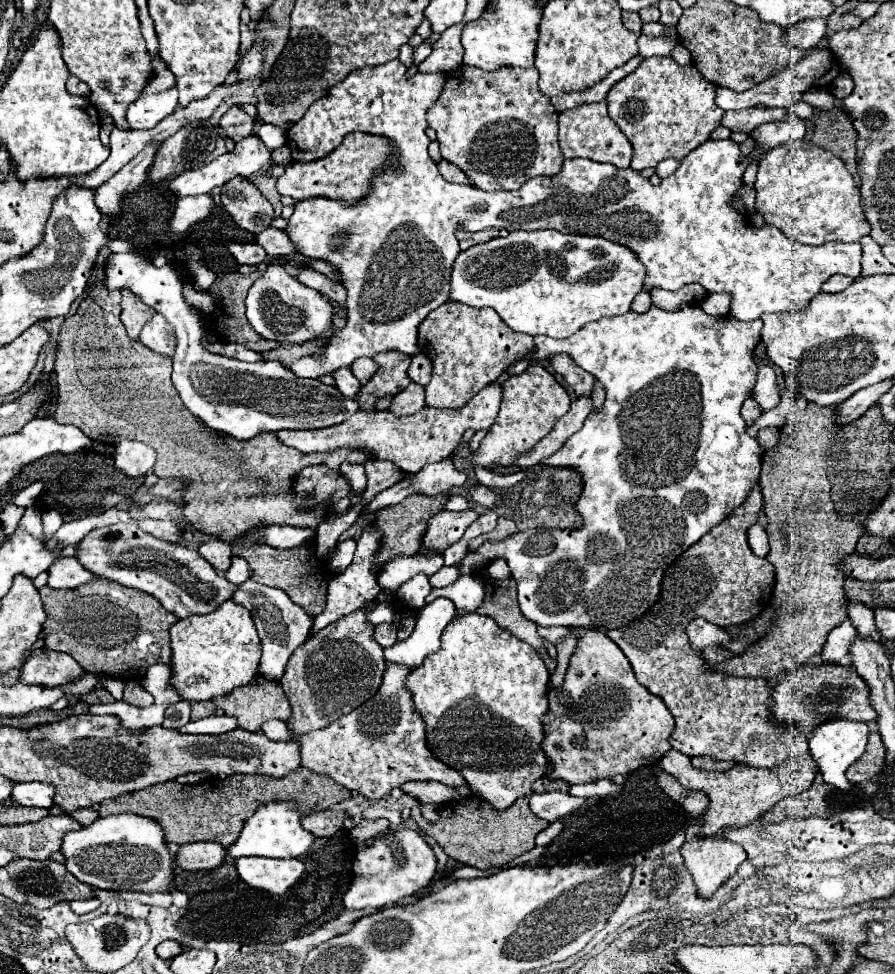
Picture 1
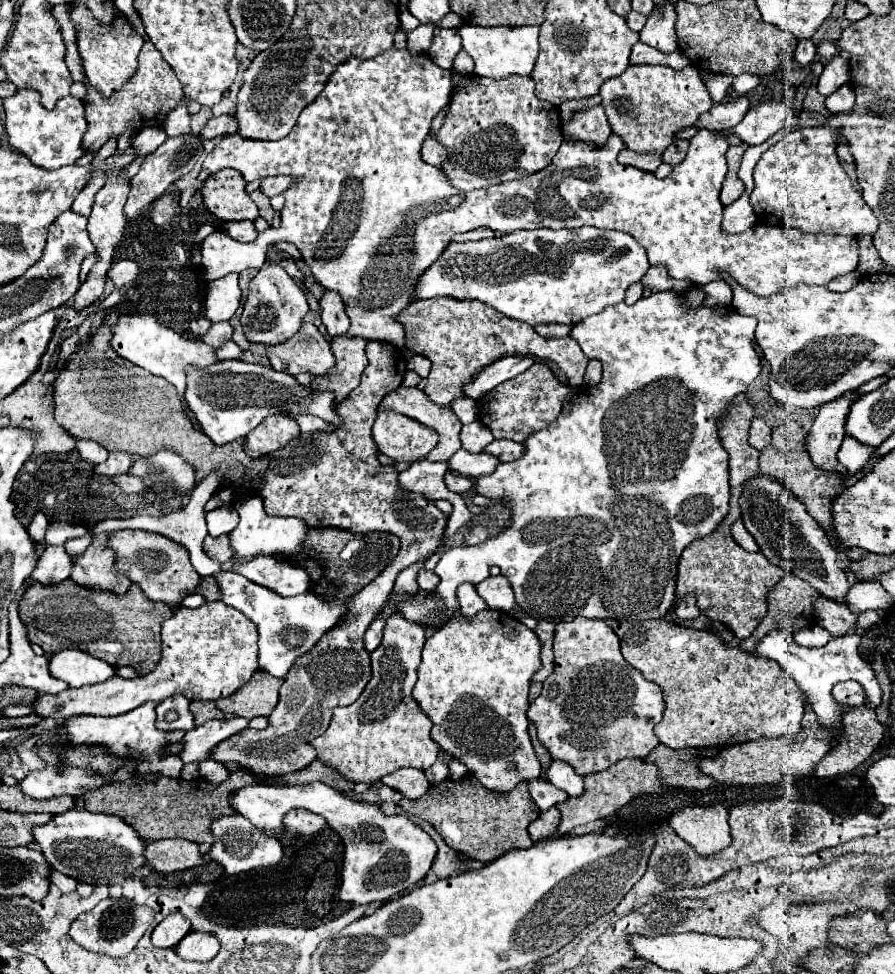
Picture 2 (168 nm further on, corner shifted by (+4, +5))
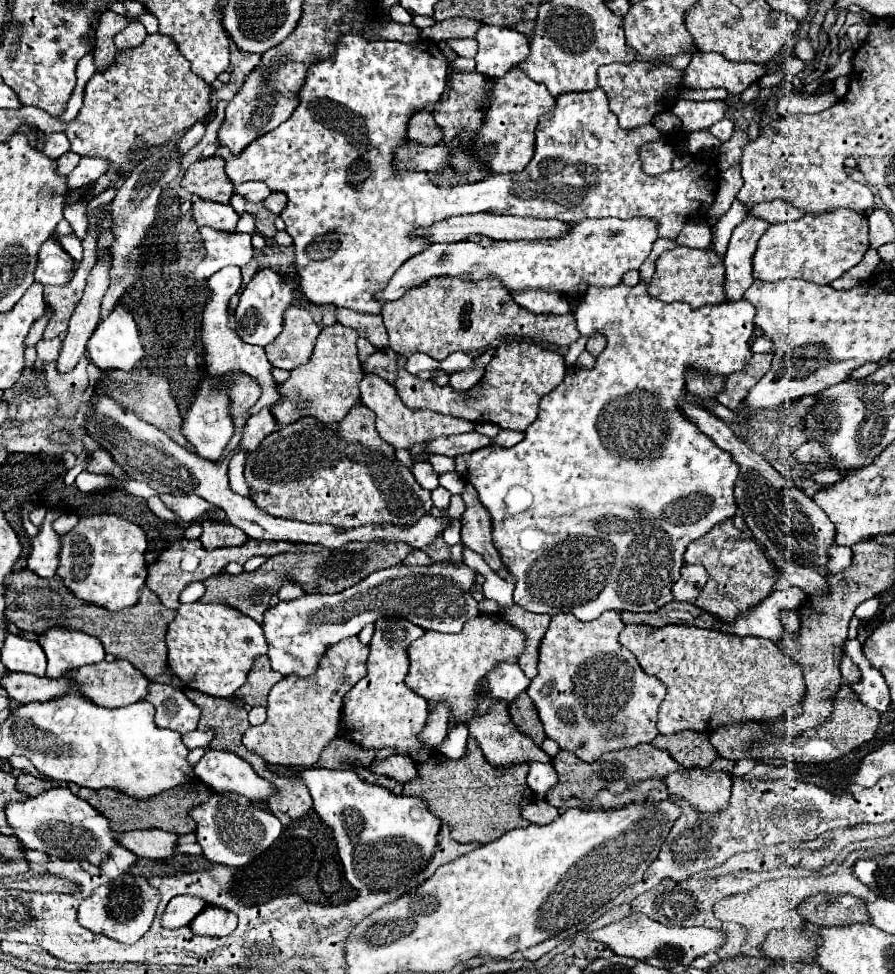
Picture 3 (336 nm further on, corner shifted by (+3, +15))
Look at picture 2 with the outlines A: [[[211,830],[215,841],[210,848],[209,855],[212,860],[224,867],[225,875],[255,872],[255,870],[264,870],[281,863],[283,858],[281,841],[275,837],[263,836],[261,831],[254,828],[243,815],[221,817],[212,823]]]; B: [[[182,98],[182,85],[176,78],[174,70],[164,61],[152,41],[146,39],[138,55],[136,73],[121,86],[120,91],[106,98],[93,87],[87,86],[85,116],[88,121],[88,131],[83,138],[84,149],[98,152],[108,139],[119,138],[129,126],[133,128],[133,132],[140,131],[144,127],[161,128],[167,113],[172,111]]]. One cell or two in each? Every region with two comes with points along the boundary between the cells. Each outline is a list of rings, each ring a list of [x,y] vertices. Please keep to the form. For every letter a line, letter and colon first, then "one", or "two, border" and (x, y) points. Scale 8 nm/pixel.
A: one
B: one

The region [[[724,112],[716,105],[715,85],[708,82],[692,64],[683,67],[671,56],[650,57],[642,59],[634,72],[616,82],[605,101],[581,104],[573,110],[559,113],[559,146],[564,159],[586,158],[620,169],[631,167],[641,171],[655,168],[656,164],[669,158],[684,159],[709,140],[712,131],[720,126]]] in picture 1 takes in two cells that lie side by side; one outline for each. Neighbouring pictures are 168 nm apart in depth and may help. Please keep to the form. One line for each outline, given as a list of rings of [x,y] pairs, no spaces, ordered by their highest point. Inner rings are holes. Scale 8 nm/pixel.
[[[671,56],[642,59],[638,68],[616,82],[606,97],[608,116],[633,146],[630,167],[641,171],[663,160],[682,160],[709,140],[724,110],[715,102],[715,85],[692,64],[682,66]]]
[[[605,101],[581,104],[573,110],[559,113],[559,146],[564,159],[586,158],[600,163],[608,163],[616,168],[630,167],[633,157],[633,146],[628,138],[616,127],[608,116]]]

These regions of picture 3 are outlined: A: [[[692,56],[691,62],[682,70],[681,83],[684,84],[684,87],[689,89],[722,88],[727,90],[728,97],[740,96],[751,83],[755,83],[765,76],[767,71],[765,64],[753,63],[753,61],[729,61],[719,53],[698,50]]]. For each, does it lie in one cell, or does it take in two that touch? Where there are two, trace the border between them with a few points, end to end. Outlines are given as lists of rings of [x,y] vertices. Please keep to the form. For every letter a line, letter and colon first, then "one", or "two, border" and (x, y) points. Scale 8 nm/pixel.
A: one

